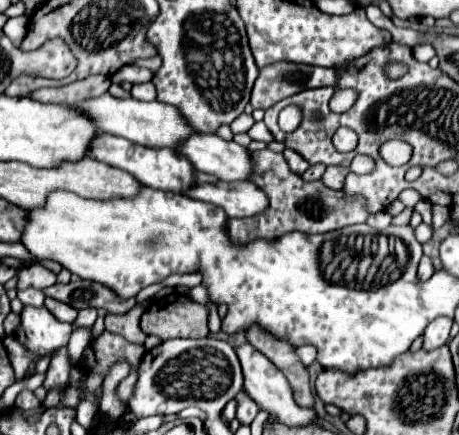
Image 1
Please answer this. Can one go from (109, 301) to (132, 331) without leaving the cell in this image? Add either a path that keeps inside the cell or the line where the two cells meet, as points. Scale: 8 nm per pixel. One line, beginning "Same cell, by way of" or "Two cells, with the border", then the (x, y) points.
Two cells, with the border (106, 313), (123, 315), (126, 314), (129, 310), (131, 310), (131, 308), (133, 308), (133, 306), (136, 306), (137, 304)

